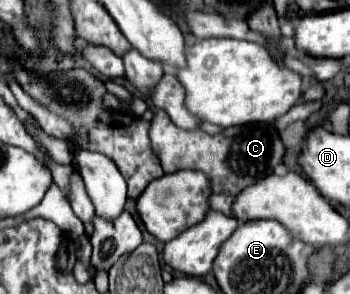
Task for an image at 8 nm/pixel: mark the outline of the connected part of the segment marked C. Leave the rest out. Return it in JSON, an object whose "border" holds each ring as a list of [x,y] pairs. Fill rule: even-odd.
{"border":[[[156,109],[150,121],[150,147],[158,157],[164,173],[176,173],[180,169],[202,171],[208,181],[212,193],[238,195],[244,187],[264,179],[274,173],[276,165],[282,163],[284,145],[270,123],[248,123],[228,127],[218,135],[208,135],[204,131],[184,131],[176,127],[166,111]]]}

